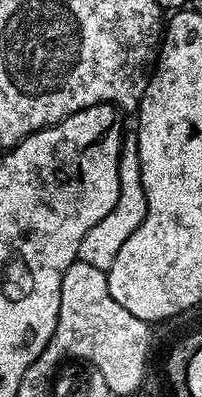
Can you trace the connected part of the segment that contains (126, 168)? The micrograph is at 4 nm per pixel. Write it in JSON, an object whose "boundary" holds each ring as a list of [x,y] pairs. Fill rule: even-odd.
{"boundary":[[[129,133],[124,136],[119,157],[119,201],[115,201],[115,209],[111,209],[111,213],[107,213],[103,221],[98,221],[85,234],[79,245],[78,260],[87,265],[95,265],[95,269],[108,273],[111,265],[115,265],[115,256],[119,254],[119,249],[123,249],[127,237],[131,237],[131,233],[135,233],[135,229],[143,225],[143,217],[147,217],[148,212],[147,193],[143,193],[143,177],[139,169],[137,136]]]}

